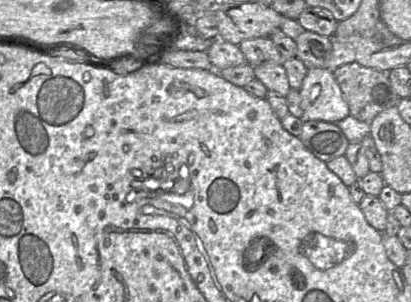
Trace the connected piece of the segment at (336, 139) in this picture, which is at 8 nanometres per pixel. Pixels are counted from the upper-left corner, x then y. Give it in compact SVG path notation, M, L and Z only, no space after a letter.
M322 120L303 122L299 138L317 158L324 162L344 155L350 143L335 123Z

